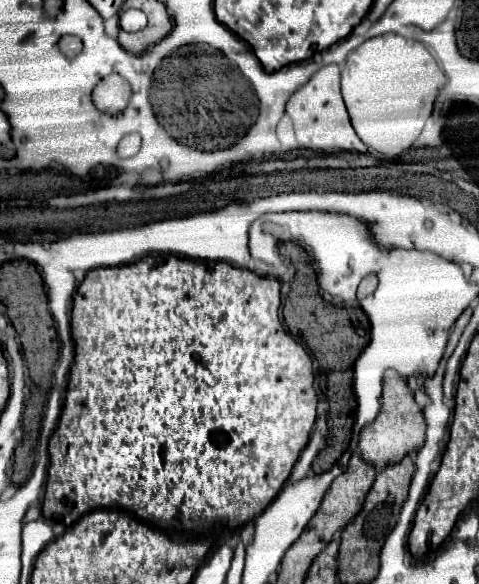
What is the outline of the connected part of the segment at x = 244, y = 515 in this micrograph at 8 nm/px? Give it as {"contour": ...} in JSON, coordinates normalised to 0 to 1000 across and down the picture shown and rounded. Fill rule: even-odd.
{"contour":[[[340,435],[340,438],[303,438],[282,452],[265,452],[265,455],[248,455],[248,459],[198,459],[190,466],[182,466],[177,479],[169,483],[169,490],[161,493],[157,507],[152,507],[152,531],[148,531],[148,575],[157,586],[157,613],[144,634],[144,658],[140,658],[140,675],[132,685],[132,702],[127,702],[127,716],[119,723],[119,733],[102,753],[102,805],[98,805],[98,829],[94,829],[94,849],[90,849],[90,887],[94,890],[111,890],[111,894],[127,894],[136,901],[148,901],[152,894],[165,890],[165,880],[182,880],[190,873],[203,870],[240,870],[240,860],[248,863],[253,873],[278,877],[282,884],[294,884],[299,894],[311,894],[319,901],[340,904],[349,914],[432,914],[445,908],[495,908],[503,901],[511,901],[516,894],[524,894],[528,887],[537,887],[557,866],[562,860],[582,846],[582,839],[591,836],[591,829],[599,825],[612,795],[624,784],[624,774],[637,767],[641,753],[645,753],[645,740],[658,726],[662,716],[662,675],[653,668],[653,623],[645,606],[637,603],[637,596],[595,565],[591,548],[582,541],[582,527],[587,527],[587,503],[582,503],[587,483],[574,476],[545,476],[524,462],[503,462],[503,459],[482,459],[482,452],[441,452],[441,449],[399,449],[390,442],[370,442],[357,435]]]}

